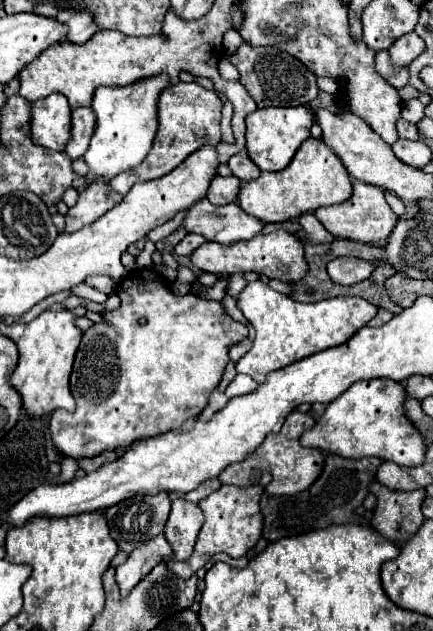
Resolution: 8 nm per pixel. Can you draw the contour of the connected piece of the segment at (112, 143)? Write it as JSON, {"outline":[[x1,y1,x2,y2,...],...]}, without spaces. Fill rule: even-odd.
{"outline":[[158,74,156,78,144,78,128,86,102,86,100,90,96,90,92,110,98,116,98,124,90,140,90,148,84,154,84,160,90,166,90,172,86,176,88,182,100,176,110,182,112,176,136,168,146,158,158,130,158,96,168,86,168,74]]}

